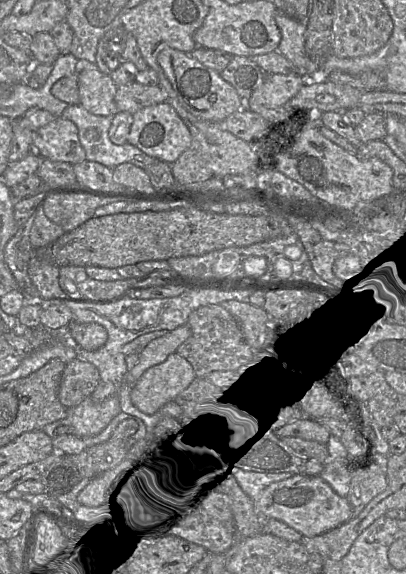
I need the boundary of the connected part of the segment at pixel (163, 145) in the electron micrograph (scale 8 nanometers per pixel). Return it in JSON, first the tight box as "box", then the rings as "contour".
{"box":[127,102,192,164],"contour":[[[163,102],[133,114],[127,142],[148,156],[172,164],[189,148],[192,136],[176,110],[167,102]]]}

